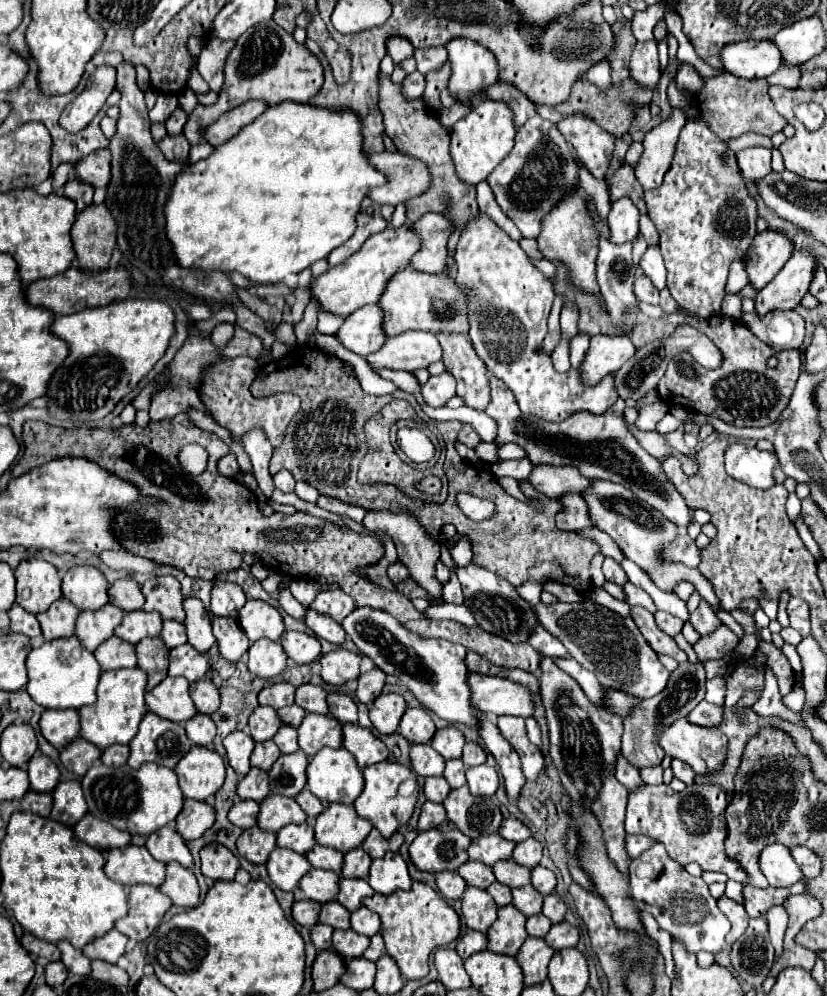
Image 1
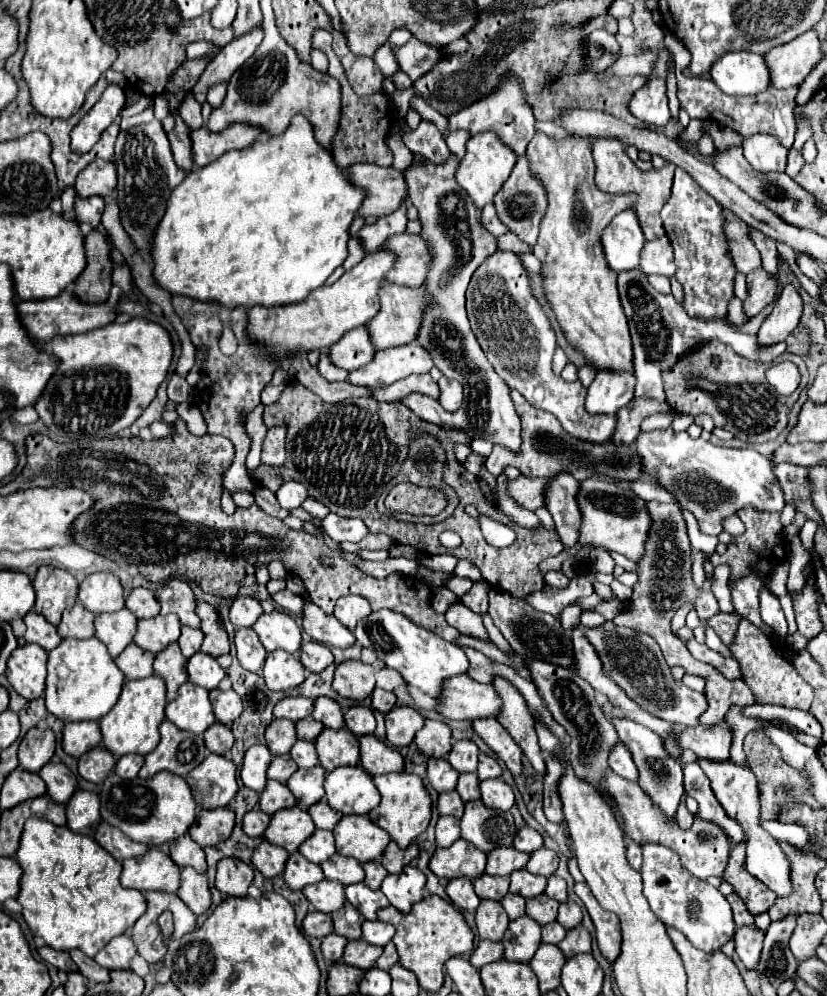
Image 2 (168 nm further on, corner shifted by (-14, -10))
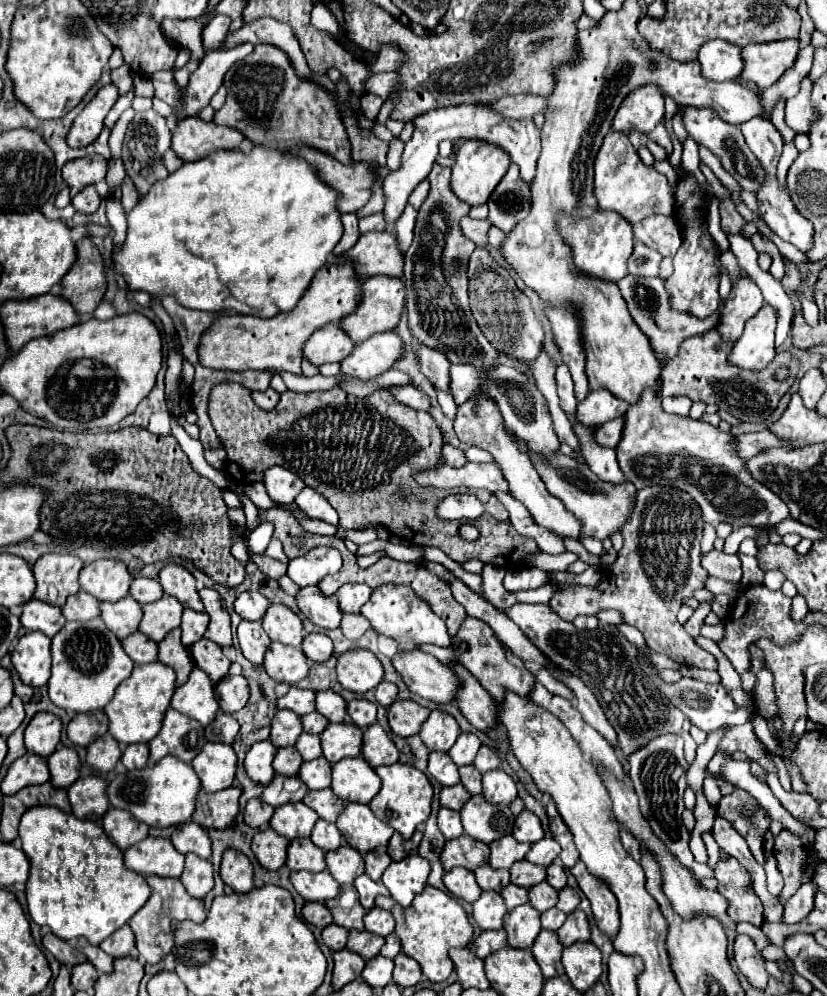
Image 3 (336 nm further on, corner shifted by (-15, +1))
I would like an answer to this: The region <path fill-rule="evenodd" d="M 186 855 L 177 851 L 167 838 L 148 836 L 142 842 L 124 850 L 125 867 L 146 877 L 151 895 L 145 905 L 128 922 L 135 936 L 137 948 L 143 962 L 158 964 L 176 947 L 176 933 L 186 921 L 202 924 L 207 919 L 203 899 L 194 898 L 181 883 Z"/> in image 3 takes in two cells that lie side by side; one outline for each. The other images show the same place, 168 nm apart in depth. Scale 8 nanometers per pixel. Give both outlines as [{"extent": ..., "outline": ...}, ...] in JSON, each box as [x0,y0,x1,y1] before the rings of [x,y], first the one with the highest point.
[{"extent":[124,835,186,878],"outline":[[[150,835],[124,850],[125,867],[143,877],[155,875],[180,878],[185,860],[186,855],[177,851],[170,839]]]},{"extent":[128,876,207,964],"outline":[[[146,876],[147,883],[151,887],[151,895],[145,905],[139,909],[128,922],[135,936],[135,947],[137,948],[143,962],[158,964],[163,962],[167,954],[174,951],[176,947],[176,933],[186,921],[194,924],[202,924],[207,919],[203,899],[194,898],[185,889],[180,878]]]}]

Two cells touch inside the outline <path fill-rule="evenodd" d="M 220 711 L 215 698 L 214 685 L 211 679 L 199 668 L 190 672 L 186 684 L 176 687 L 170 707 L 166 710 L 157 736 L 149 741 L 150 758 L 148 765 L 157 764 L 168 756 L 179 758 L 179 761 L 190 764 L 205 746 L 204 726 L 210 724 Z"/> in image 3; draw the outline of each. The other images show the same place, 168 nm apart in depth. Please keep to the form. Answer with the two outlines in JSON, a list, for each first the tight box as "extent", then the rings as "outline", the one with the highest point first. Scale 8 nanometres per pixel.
[{"extent":[170,668,220,726],"outline":[[[199,668],[190,672],[186,684],[176,687],[170,707],[207,726],[220,711],[211,679]]]},{"extent":[148,707,206,765],"outline":[[[169,707],[164,714],[163,722],[157,736],[148,743],[150,751],[148,765],[157,764],[157,762],[162,761],[162,758],[168,756],[179,758],[179,761],[190,764],[198,756],[199,752],[201,752],[205,743],[206,738],[204,736],[203,725],[199,724],[194,718],[184,716],[178,710]]]}]

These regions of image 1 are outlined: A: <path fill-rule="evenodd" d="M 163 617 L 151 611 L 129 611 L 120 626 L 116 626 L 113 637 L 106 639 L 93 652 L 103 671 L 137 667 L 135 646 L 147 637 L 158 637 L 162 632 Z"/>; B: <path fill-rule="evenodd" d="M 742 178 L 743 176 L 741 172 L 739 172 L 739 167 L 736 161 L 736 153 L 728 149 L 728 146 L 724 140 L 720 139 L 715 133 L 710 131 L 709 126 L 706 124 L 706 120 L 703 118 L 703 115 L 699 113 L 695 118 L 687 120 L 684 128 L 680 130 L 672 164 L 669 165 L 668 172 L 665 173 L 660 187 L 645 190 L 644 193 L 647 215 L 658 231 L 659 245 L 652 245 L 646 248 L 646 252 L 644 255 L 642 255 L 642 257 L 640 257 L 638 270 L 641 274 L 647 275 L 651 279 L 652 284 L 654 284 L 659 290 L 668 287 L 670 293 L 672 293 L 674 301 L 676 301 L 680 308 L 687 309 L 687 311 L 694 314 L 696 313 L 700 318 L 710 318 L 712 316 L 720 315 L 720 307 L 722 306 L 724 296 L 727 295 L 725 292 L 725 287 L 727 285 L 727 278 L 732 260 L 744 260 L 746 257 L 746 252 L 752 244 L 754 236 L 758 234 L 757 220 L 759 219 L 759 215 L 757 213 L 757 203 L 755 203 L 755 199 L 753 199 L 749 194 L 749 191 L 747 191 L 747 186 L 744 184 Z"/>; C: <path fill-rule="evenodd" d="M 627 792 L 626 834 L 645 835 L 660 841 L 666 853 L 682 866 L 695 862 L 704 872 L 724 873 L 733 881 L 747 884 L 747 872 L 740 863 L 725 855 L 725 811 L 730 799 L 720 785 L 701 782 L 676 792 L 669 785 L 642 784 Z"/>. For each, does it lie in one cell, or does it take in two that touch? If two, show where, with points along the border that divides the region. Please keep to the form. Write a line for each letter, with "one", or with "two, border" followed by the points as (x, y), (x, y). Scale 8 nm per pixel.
A: two, border (113, 636), (119, 636), (135, 645)
B: two, border (659, 245), (658, 248), (666, 270), (667, 286)
C: one

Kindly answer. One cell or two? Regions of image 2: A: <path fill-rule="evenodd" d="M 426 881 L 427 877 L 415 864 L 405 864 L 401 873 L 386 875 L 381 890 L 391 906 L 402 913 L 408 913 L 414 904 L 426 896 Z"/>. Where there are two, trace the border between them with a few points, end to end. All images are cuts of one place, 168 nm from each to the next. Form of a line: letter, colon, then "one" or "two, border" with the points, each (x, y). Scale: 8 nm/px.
A: one

